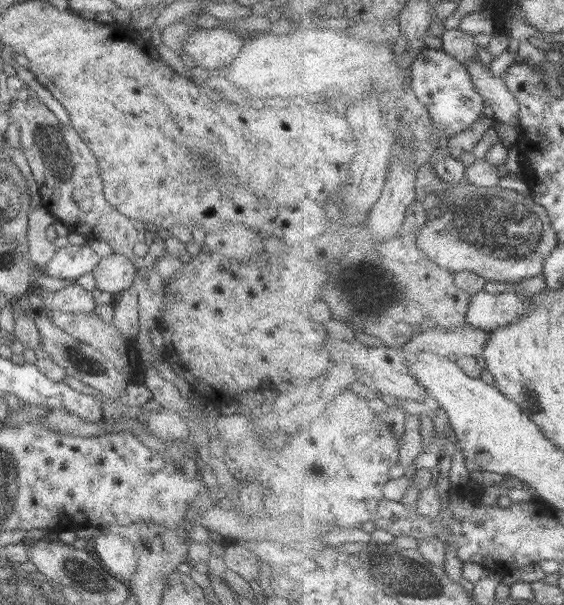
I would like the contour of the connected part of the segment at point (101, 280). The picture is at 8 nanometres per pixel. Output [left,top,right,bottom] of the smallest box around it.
[92,252,136,296]

